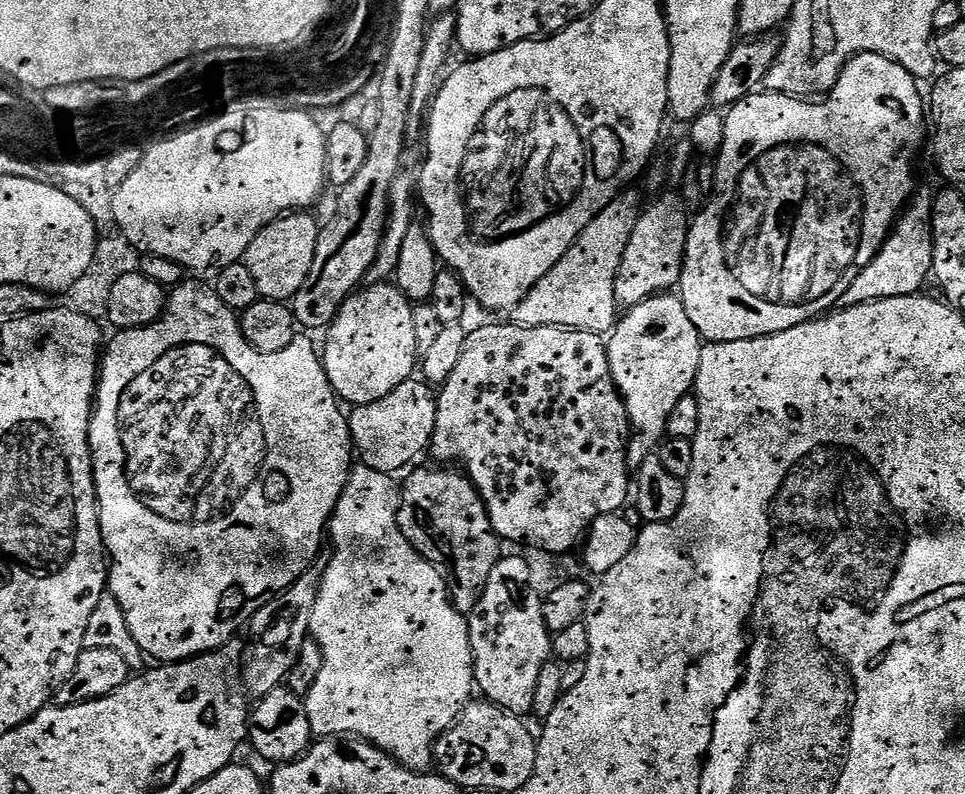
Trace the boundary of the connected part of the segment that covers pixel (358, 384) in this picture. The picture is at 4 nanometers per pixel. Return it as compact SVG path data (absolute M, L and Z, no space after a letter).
M392 282L369 283L353 292L340 307L326 329L328 337L324 340L324 348L322 344L322 359L332 388L345 405L359 406L378 402L378 398L386 398L386 394L413 379L415 372L412 371L415 368L417 371L418 353L421 351L418 338L414 334L413 307L413 301L406 294L402 294L402 290Z

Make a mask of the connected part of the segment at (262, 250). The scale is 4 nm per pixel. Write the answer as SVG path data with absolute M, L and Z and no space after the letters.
M293 210L270 222L250 242L242 260L247 264L250 274L254 274L254 282L258 282L258 290L265 300L291 301L292 297L302 290L302 282L310 274L310 266L314 266L314 250L318 246L318 234L321 225L304 210Z

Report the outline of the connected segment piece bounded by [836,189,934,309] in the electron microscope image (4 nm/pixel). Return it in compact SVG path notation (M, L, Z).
M920 189L913 195L892 232L869 266L859 269L849 281L845 294L836 298L839 309L853 308L886 297L917 295L931 277L933 266L932 201L933 193Z

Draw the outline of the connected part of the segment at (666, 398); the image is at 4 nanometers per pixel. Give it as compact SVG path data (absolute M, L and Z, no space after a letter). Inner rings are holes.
M676 294L651 296L646 302L627 309L617 319L606 340L610 370L614 374L614 382L618 386L620 396L628 411L630 435L628 437L628 467L638 470L648 456L659 449L665 439L670 414L674 406L678 406L678 398L689 395L693 391L702 341L694 322L690 322L690 314L686 314L686 306Z

